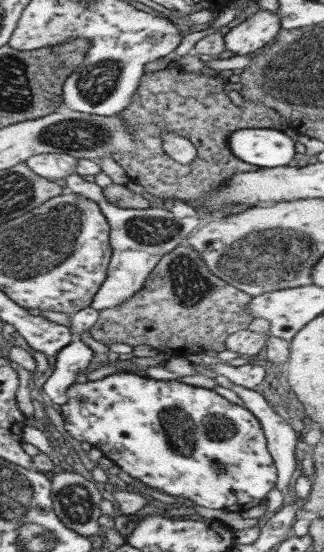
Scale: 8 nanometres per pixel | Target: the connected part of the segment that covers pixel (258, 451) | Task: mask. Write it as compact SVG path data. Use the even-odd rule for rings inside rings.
M119 370L114 375L110 375L110 377L100 381L74 382L68 388L67 396L69 397L68 401L61 405L64 419L60 422L64 423L65 428L81 442L87 441L92 446L101 449L104 456L111 459L115 465L128 473L128 475L140 479L147 487L160 489L162 493L168 493L168 495L180 495L180 497L192 499L200 507L240 513L264 503L268 492L276 488L277 467L268 451L267 439L262 431L261 423L251 411L238 404L230 403L223 396L216 394L214 390L180 383L177 380L156 381L156 379L140 377L128 371Z

